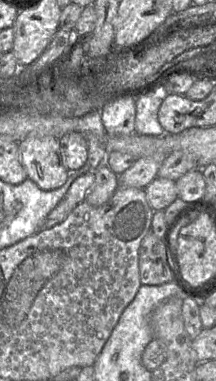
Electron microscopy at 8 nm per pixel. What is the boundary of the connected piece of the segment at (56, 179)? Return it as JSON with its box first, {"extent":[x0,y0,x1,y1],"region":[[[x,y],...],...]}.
{"extent":[18,136,70,191],"region":[[[31,136],[18,143],[19,157],[27,178],[40,189],[49,191],[65,184],[70,171],[64,166],[59,139]]]}

